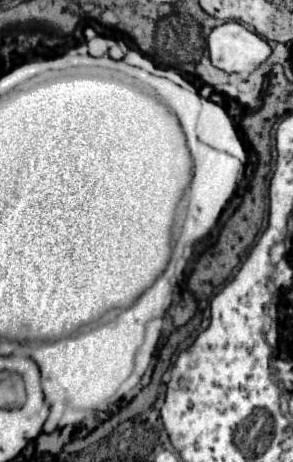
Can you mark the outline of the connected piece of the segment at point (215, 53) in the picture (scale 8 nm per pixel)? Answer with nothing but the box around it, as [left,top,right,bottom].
[207,21,273,73]

